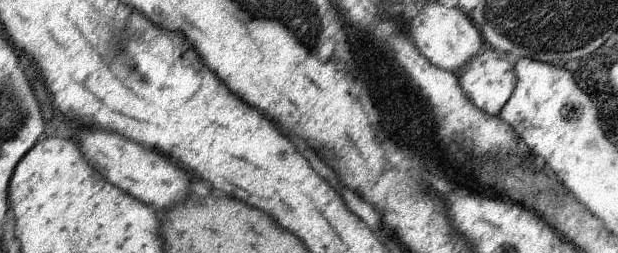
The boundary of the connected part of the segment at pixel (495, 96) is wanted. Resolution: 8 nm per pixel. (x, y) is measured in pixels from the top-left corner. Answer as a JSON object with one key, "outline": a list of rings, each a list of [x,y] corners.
{"outline":[[[484,48],[454,73],[467,99],[489,116],[499,115],[517,84],[514,66],[502,55],[502,51],[495,48]]]}

